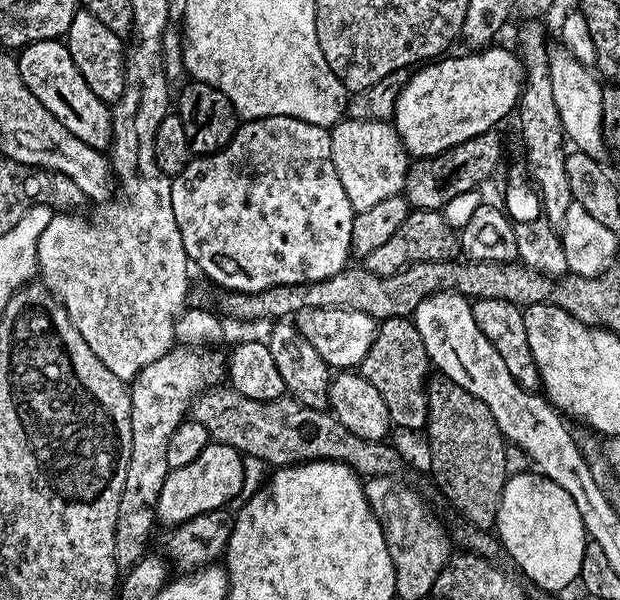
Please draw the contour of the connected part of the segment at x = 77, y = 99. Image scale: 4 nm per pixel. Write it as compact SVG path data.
M46 39L36 43L28 43L26 47L18 52L17 62L21 81L77 137L77 141L85 141L85 145L107 149L111 146L111 113L112 108L85 85L85 77L81 77L81 69L73 65L73 57L69 57L69 49L66 42L58 39Z

